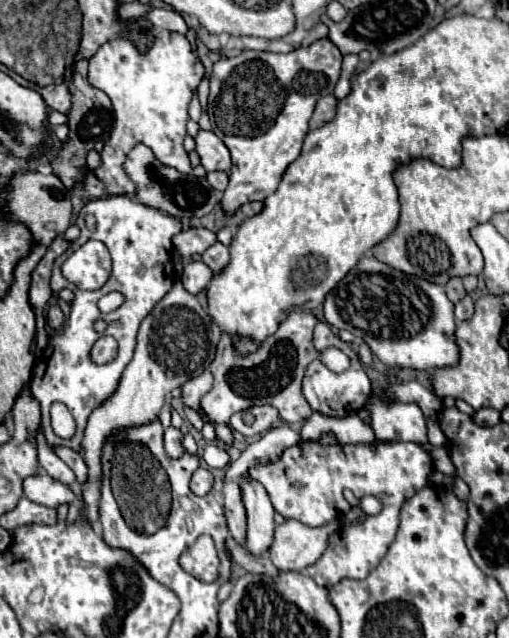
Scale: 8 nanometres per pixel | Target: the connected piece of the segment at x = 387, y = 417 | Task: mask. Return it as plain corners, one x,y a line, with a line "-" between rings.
372,393
364,409
368,411
376,441
412,441
422,449
432,451
432,445
426,437
426,417
416,403
382,401
382,395

